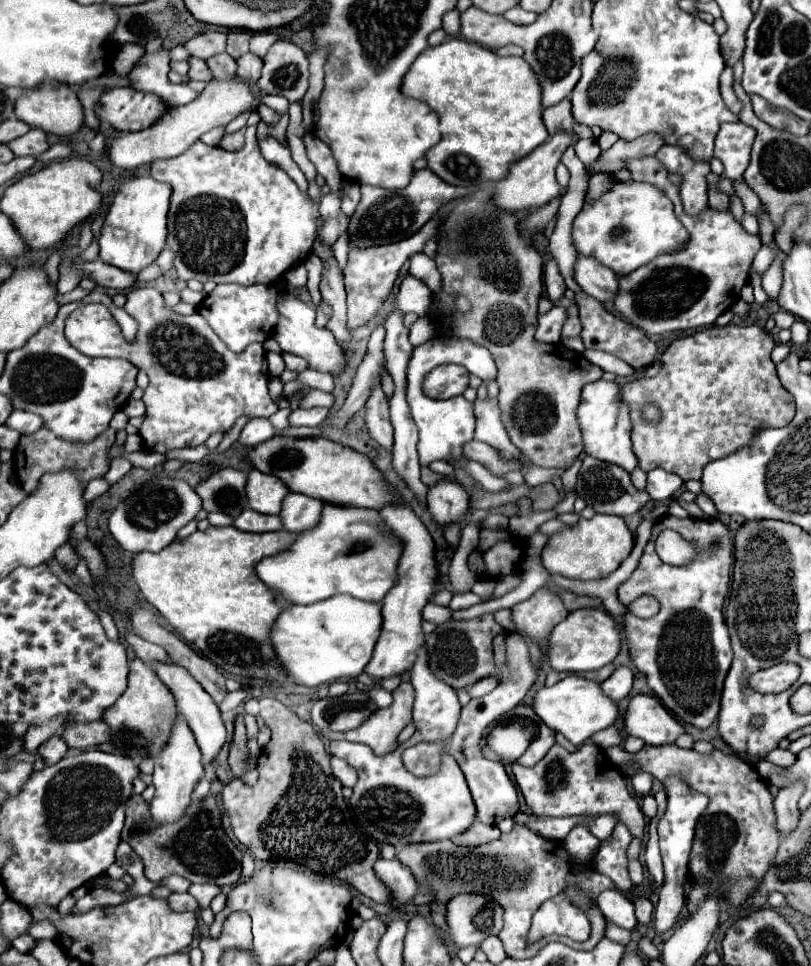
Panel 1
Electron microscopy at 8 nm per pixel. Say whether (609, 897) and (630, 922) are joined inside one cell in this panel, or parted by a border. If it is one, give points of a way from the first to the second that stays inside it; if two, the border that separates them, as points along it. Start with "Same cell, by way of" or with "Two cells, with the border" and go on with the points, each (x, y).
Same cell, by way of (620, 906)

